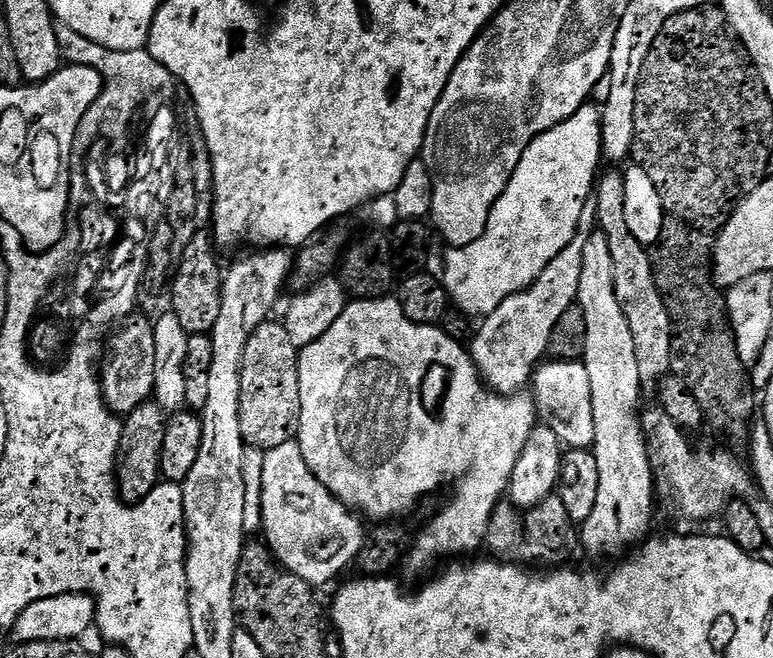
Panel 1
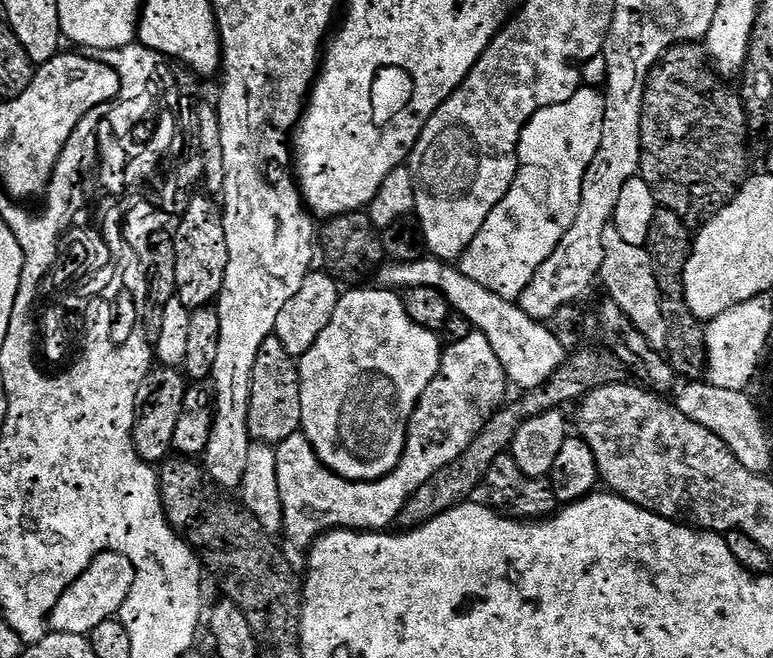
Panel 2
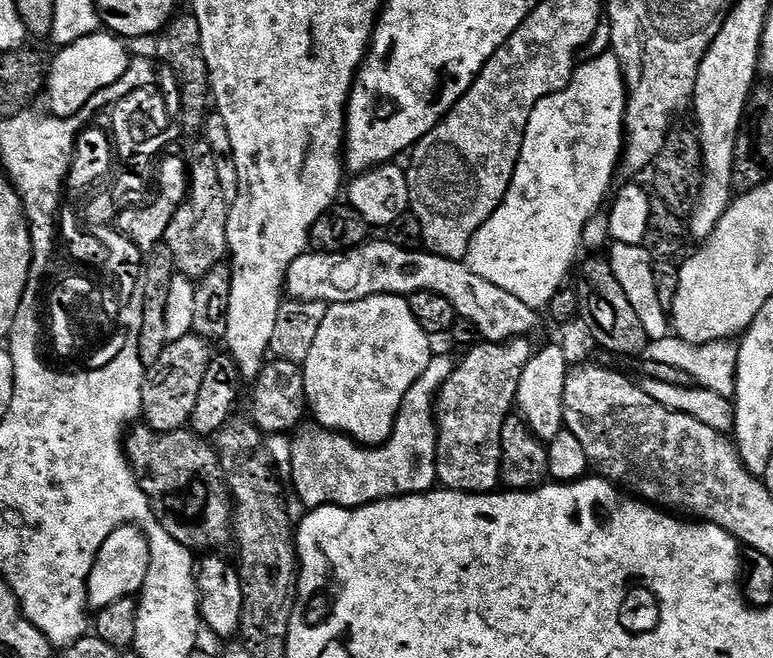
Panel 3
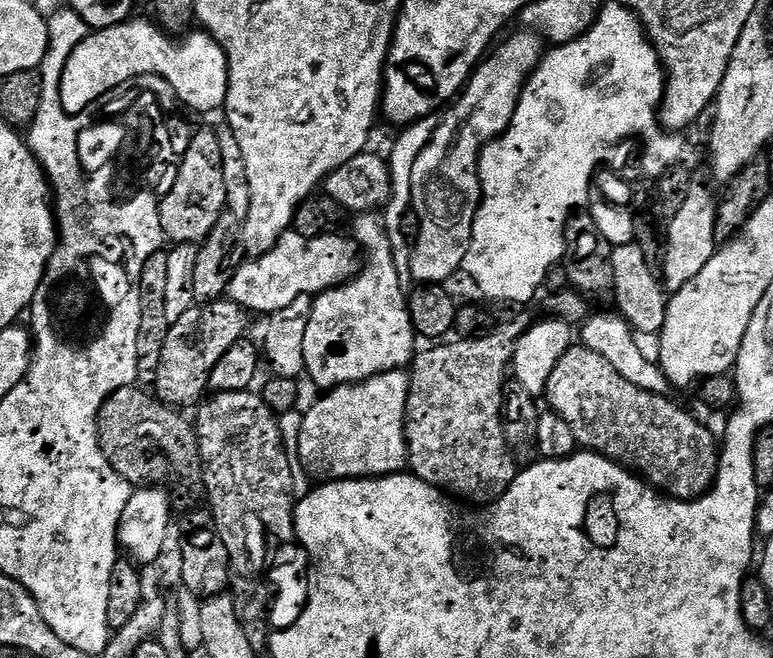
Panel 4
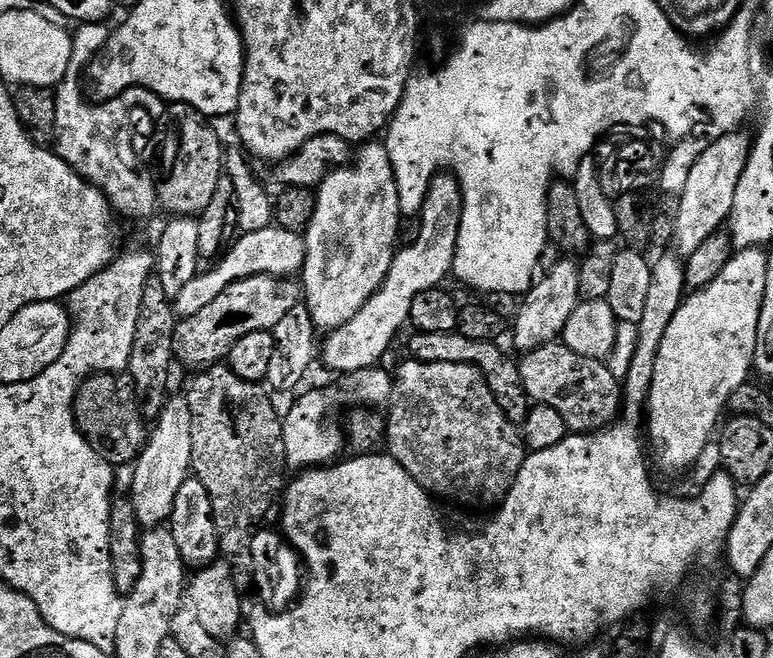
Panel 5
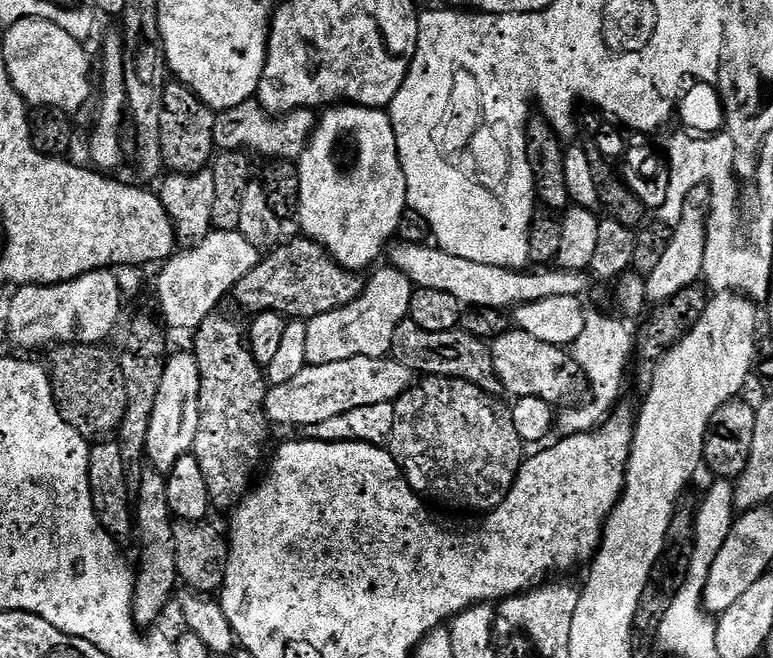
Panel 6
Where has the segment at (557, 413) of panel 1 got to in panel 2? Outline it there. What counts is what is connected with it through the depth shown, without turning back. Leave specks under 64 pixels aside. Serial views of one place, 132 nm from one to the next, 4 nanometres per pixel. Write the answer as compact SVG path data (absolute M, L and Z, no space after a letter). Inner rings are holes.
M425 258L397 264L388 262L381 267L378 273L378 284L384 290L403 290L414 286L430 286L438 290L448 299L451 311L460 312L470 318L473 329L486 337L494 354L504 364L504 372L509 381L516 384L520 390L537 388L556 370L564 365L566 350L558 338L554 338L551 327L547 323L530 318L530 314L522 311L519 303L503 300L498 294L486 290L486 286L478 286L474 278L466 278L459 267L451 263Z

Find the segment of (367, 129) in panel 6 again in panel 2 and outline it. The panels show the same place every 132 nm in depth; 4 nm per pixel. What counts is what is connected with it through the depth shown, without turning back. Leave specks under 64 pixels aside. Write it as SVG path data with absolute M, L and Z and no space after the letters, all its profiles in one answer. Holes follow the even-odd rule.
M360 286L355 290L345 291L341 295L338 306L334 310L334 318L330 318L330 326L326 326L326 330L322 330L322 334L318 334L318 342L314 342L314 346L310 346L310 350L306 350L306 354L299 357L298 360L302 404L300 427L310 442L310 446L314 446L322 463L334 474L347 480L381 480L382 477L390 475L400 465L404 448L408 444L408 423L422 398L422 394L428 389L430 382L434 382L434 378L438 374L442 355L441 337L437 333L418 326L418 322L414 322L410 318L410 314L406 314L403 299L395 291L381 290L376 286L368 287L372 286Z

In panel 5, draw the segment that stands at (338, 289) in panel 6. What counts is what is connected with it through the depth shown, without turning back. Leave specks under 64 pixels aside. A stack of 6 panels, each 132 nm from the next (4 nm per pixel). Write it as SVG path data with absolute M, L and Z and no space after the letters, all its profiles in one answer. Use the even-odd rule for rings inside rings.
M251 276L245 280L234 282L210 302L210 306L198 310L198 314L185 316L177 323L172 351L175 359L180 360L191 370L211 368L227 357L228 351L238 342L238 338L246 338L246 334L255 332L272 332L301 304L304 290L301 281L283 276Z

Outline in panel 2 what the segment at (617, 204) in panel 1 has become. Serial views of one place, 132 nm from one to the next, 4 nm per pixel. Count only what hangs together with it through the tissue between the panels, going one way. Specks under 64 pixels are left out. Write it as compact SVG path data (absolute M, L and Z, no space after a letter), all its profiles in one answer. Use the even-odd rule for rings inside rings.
M610 226L606 234L602 234L602 270L598 280L606 291L607 299L613 300L618 306L622 306L622 314L646 334L650 346L664 350L668 347L668 319L662 314L662 302L658 282L652 265L652 255L647 247L639 248L631 242L625 242L622 234L618 234L615 226Z

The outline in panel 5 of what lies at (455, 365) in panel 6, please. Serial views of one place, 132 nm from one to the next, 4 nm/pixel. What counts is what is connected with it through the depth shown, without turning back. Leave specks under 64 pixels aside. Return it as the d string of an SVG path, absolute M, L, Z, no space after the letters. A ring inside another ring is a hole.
M458 331L447 332L446 334L426 334L416 332L413 340L409 342L408 348L411 359L422 362L462 362L474 366L486 378L498 406L512 419L512 423L520 426L528 417L530 401L522 391L522 374L519 363L511 360L496 342L474 342L474 338L466 338Z

